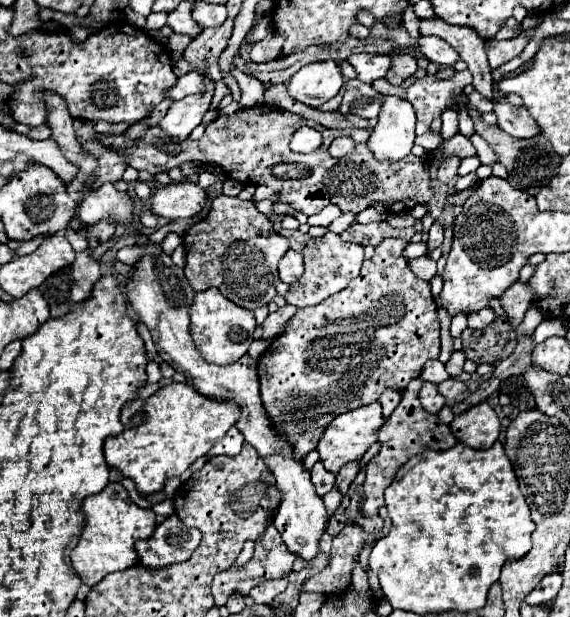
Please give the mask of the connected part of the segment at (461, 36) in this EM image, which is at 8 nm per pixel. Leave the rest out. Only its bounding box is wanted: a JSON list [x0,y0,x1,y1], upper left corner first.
[419,17,493,97]

